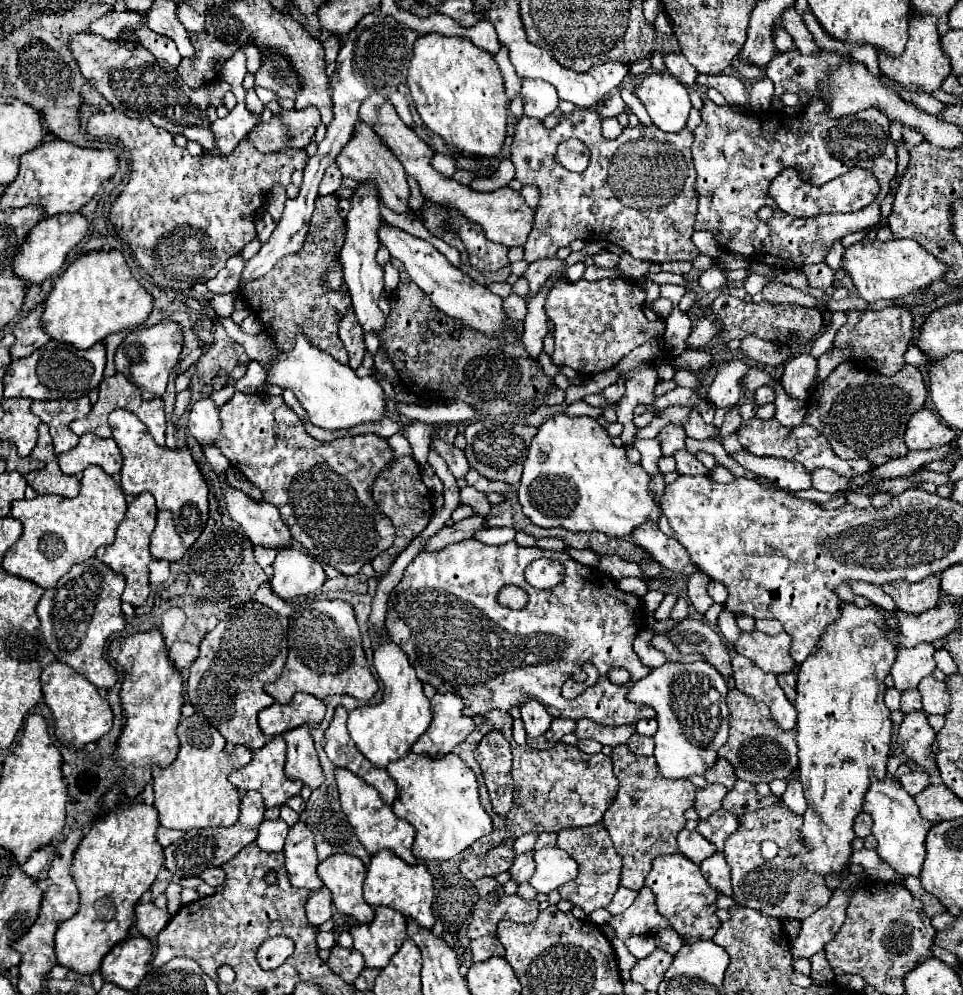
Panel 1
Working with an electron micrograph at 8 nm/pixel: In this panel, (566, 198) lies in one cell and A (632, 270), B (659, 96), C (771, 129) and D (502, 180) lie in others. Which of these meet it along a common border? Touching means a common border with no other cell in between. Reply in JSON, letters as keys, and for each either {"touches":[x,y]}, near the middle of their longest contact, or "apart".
{"A":{"touches":[636,258]},"B":{"touches":[668,131]},"C":{"touches":[695,181]},"D":{"touches":[513,165]}}

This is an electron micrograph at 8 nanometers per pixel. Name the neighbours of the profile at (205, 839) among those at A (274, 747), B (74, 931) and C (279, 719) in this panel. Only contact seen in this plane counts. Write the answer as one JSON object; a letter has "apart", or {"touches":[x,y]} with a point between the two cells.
{"A":{"touches":[258,794]},"B":{"touches":[163,857]},"C":"apart"}

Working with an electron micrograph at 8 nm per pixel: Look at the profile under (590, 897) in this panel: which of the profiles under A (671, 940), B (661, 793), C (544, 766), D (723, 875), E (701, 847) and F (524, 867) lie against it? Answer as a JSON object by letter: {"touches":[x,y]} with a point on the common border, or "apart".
{"A":"apart","B":{"touches":[615,850]},"C":{"touches":[579,827]},"D":"apart","E":"apart","F":"apart"}

